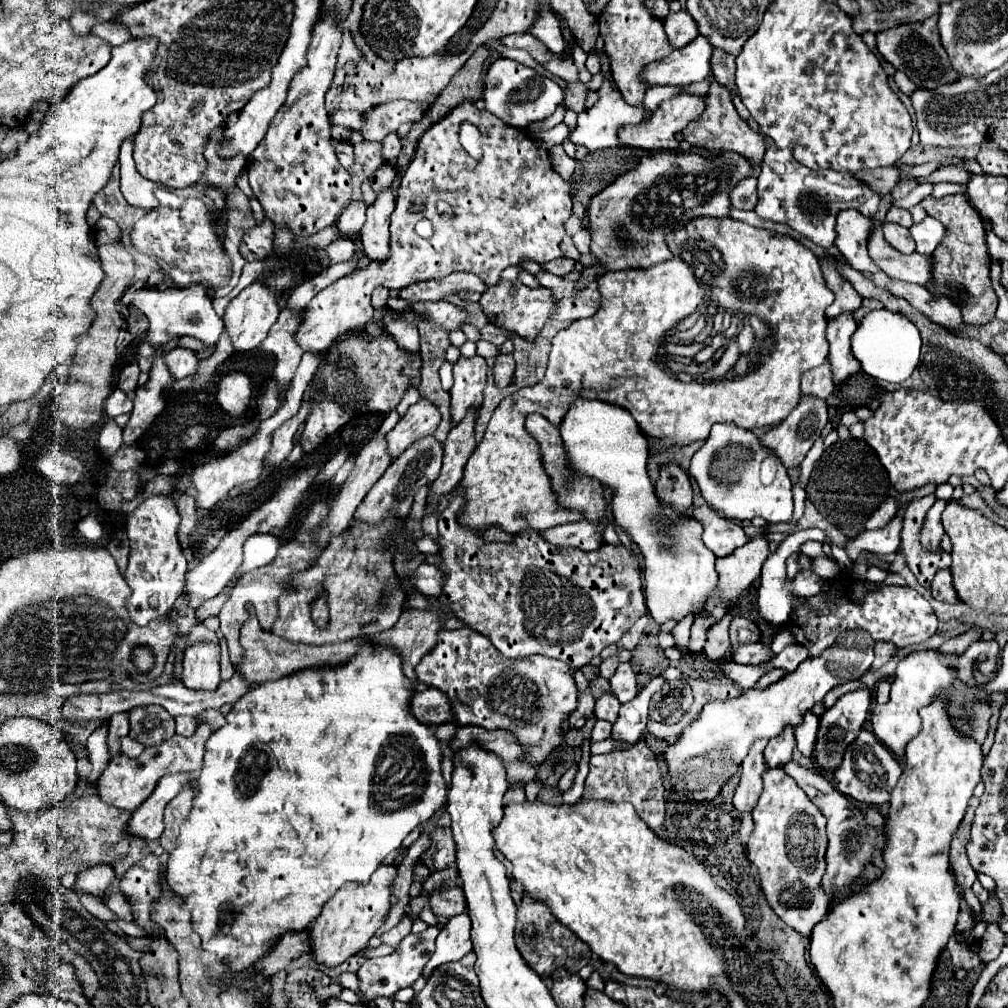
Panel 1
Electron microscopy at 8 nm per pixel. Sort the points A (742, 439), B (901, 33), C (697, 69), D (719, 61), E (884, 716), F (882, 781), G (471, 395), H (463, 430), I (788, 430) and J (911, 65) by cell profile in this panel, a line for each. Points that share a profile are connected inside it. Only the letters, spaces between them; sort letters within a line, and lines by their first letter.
A
B J
C
D
E
F
G
H
I

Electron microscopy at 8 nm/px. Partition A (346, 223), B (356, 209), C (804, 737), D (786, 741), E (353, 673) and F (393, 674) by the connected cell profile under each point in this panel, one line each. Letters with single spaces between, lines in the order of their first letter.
A B
C
D
E F

